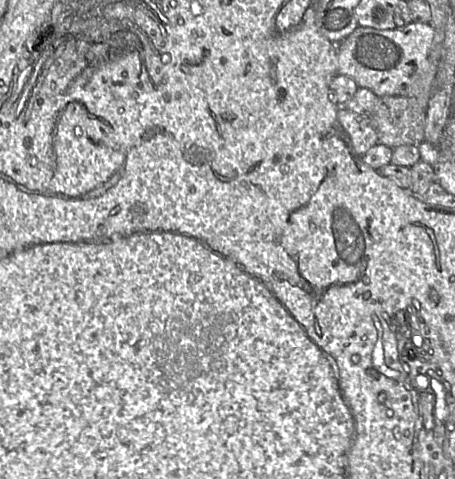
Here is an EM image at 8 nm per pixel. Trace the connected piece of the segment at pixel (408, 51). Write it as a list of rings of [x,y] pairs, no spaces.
[[[411,22],[395,29],[357,26],[336,44],[338,74],[351,77],[358,87],[371,90],[376,96],[398,96],[420,75],[435,36],[430,23]]]

